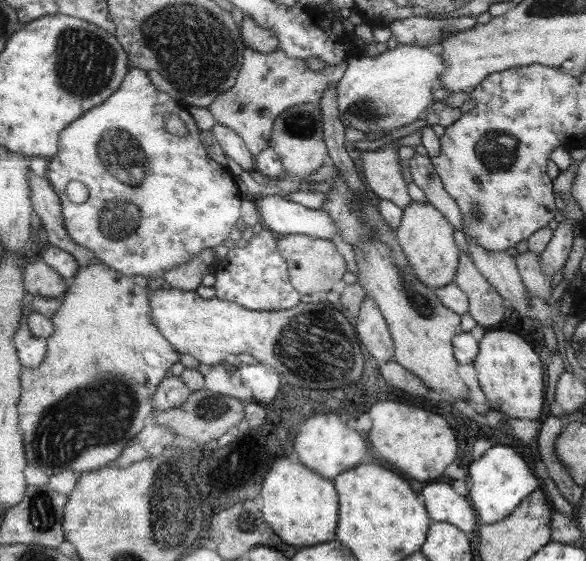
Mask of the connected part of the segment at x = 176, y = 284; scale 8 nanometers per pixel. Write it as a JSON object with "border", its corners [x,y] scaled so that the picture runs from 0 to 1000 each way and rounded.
{"border":[[[355,442],[340,456],[321,463],[319,471],[300,474],[275,494],[294,513],[305,513],[312,519],[334,519],[343,510],[343,503],[346,503],[346,490],[353,488],[353,478],[357,476],[357,467],[363,463],[363,453],[367,453],[367,444]]]}

